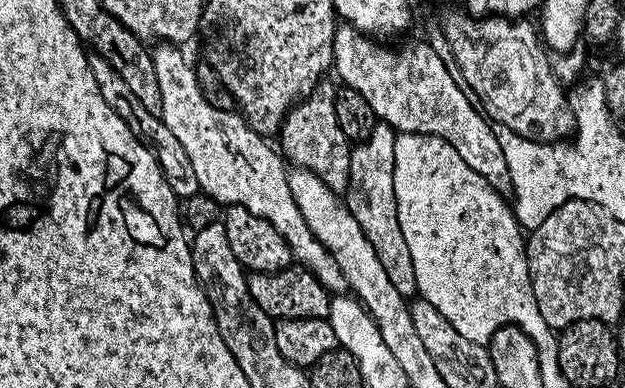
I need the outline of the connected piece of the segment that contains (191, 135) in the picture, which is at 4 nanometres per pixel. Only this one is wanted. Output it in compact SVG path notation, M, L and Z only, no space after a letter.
M163 43L153 49L154 65L156 66L156 82L160 82L160 102L162 120L176 134L180 146L184 146L188 154L188 162L192 162L192 170L196 170L196 182L203 193L207 192L216 203L221 206L239 204L244 210L252 210L260 218L272 222L276 230L288 242L290 255L301 267L306 268L321 282L326 291L331 294L342 294L347 291L344 274L337 266L332 254L313 236L312 230L304 220L304 215L297 208L292 190L289 189L288 164L277 151L269 148L267 141L256 130L252 130L246 122L245 116L237 111L225 112L216 110L216 106L208 103L208 98L200 94L198 79L194 73L195 65L186 61L181 47Z

